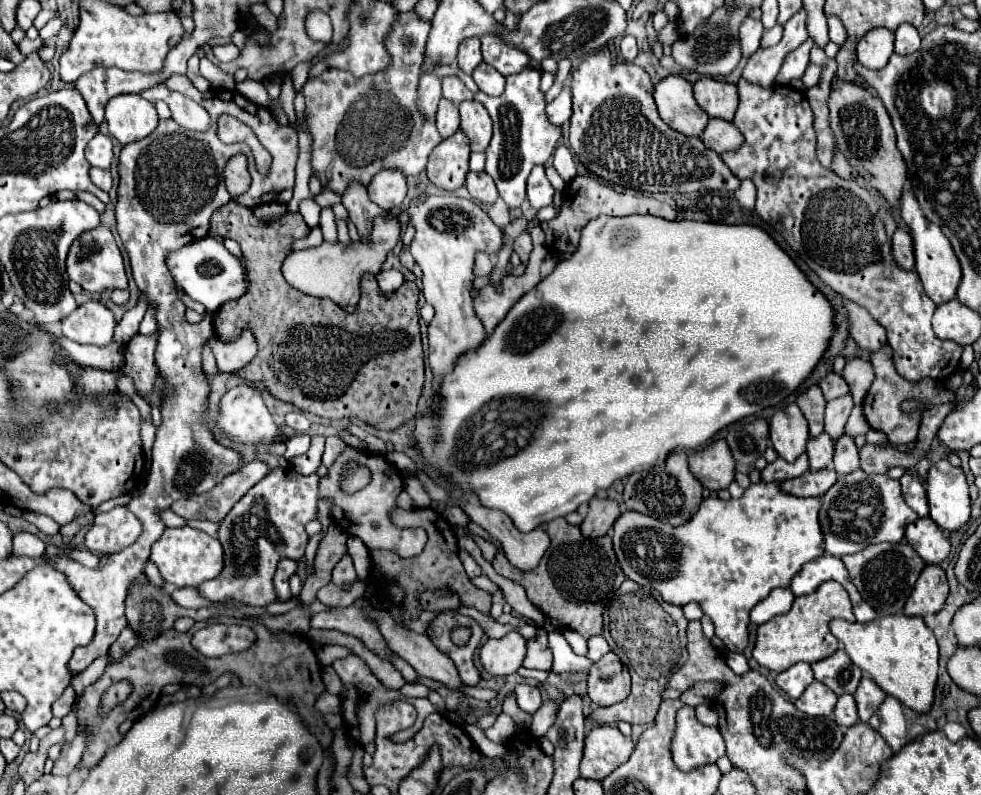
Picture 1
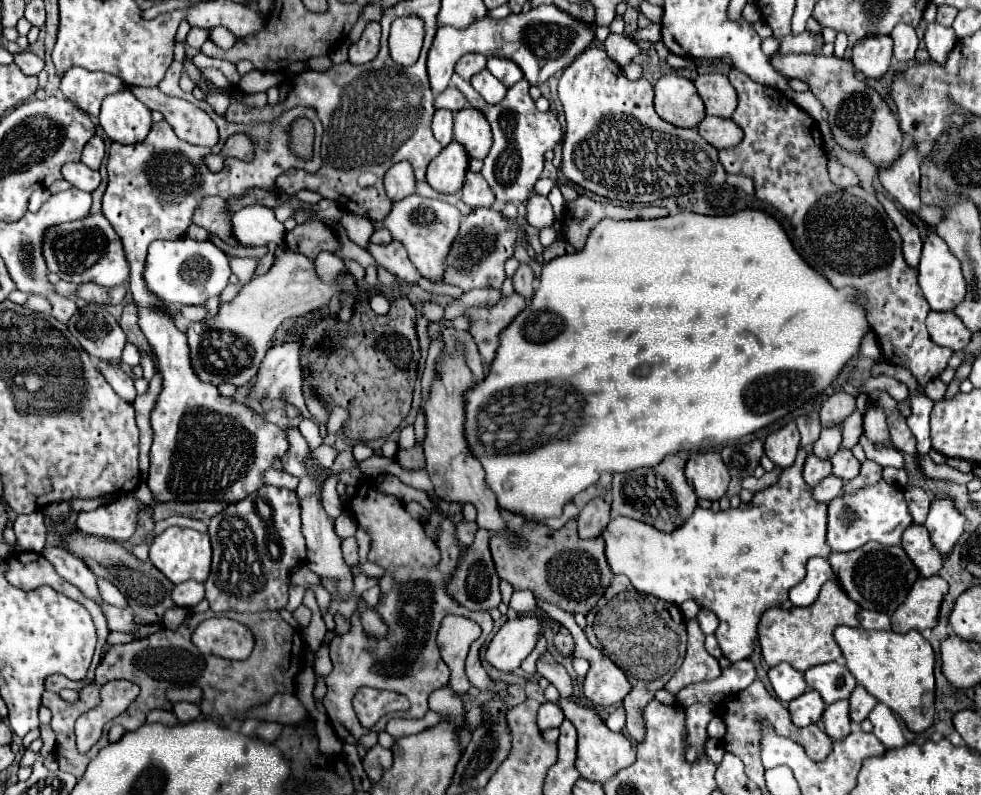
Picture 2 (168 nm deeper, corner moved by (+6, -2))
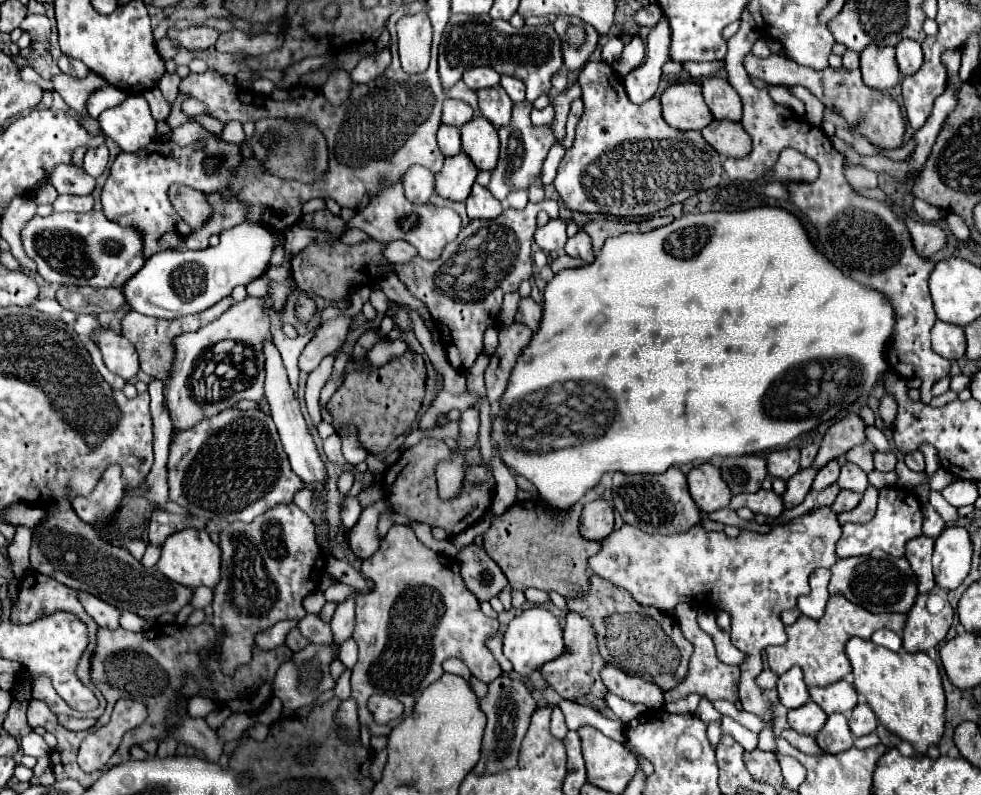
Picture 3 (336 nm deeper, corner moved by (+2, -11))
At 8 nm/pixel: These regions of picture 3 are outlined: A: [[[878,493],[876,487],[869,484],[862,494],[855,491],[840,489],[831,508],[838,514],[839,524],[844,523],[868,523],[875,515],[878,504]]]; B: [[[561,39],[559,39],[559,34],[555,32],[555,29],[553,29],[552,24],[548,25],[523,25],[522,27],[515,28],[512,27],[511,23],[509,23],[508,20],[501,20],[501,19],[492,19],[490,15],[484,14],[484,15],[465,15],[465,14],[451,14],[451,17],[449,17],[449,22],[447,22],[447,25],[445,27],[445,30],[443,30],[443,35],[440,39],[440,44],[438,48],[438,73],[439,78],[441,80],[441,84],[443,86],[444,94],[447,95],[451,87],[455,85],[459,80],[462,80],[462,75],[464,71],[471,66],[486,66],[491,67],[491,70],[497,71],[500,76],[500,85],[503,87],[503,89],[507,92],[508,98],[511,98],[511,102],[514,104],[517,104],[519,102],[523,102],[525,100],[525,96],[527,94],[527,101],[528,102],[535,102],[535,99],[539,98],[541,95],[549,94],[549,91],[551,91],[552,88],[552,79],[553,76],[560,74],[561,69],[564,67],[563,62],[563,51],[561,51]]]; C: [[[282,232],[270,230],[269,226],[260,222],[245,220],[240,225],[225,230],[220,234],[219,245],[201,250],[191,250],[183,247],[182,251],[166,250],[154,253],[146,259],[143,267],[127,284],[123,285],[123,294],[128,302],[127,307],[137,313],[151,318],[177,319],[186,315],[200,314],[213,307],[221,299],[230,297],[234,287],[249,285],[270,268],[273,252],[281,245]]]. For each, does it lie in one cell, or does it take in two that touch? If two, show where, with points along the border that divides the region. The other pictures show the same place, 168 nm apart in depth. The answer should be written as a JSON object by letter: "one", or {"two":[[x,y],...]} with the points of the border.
{"A":{"two":[[862,494],[853,508],[838,514]]},"B":{"two":[[500,76],[506,74],[518,78],[525,87],[526,93]]},"C":"one"}

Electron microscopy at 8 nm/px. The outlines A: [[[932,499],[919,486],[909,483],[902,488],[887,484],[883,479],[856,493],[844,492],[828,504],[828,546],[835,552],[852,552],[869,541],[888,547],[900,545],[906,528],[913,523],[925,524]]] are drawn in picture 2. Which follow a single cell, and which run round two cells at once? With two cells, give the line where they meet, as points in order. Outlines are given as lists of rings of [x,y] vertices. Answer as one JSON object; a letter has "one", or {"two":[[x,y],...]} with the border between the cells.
{"A":{"two":[[903,488],[904,498],[914,522]]}}

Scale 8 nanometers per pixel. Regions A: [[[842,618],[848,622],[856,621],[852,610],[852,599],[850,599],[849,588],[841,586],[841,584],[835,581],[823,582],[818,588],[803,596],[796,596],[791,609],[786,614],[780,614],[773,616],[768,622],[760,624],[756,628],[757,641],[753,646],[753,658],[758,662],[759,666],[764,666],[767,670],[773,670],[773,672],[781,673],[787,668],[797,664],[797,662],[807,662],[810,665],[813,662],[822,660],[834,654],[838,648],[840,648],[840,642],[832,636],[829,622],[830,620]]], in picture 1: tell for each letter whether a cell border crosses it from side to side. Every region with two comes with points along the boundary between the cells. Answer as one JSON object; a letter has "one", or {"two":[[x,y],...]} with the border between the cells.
{"A":"one"}

